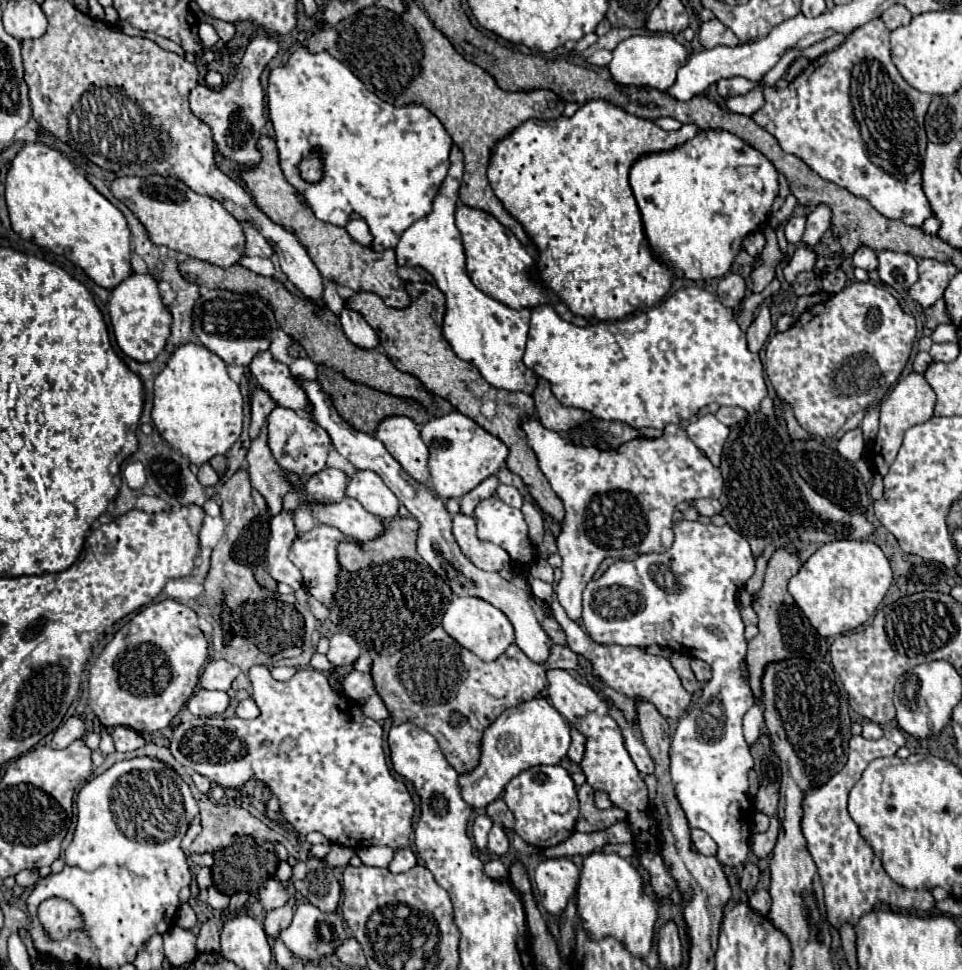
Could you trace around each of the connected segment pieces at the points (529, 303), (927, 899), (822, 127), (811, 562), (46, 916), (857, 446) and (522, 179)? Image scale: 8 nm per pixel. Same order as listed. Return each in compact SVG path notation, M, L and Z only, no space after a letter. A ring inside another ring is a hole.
M459 205L455 211L457 229L463 237L463 247L467 255L467 273L475 287L493 297L499 303L505 303L513 309L535 309L549 301L547 289L533 277L535 261L519 243L519 239L505 229L495 217L485 211L469 209Z
M887 725L881 739L871 741L863 735L853 735L849 741L849 759L845 767L833 775L827 783L819 787L811 787L803 795L803 819L801 831L807 841L807 851L811 853L821 885L825 889L825 907L827 907L827 921L833 927L841 927L843 923L857 925L861 915L871 911L871 905L877 901L893 903L899 909L919 909L919 907L935 907L935 899L929 891L909 891L885 873L881 861L875 857L873 849L861 837L857 823L851 819L847 811L847 795L851 787L859 781L863 773L863 765L869 765L877 757L895 755L899 747L905 745L905 735L899 727Z
M873 19L861 29L853 31L841 47L811 61L811 65L789 83L789 87L765 87L765 105L753 115L753 121L769 131L785 153L803 159L825 181L867 199L881 215L889 219L901 219L905 225L921 227L925 219L933 215L931 205L921 189L921 161L927 145L923 117L933 97L913 89L899 75L889 57L889 33L891 31L885 29L881 19ZM867 95L869 103L863 99L865 111L861 113L859 97Z
M831 541L819 547L789 581L789 593L819 635L841 635L863 625L875 615L877 605L893 583L893 573L883 551L869 541Z
M53 897L39 905L39 919L53 939L63 939L71 931L83 929L83 918L75 905Z
M857 427L857 429L847 431L847 433L839 439L837 451L839 451L845 459L849 459L849 461L853 463L853 461L857 461L857 459L861 457L863 447L865 447L865 441L863 441L863 431L861 431L861 427Z
M593 99L581 105L573 117L553 121L529 119L495 145L487 169L495 197L537 245L539 263L535 277L553 289L575 315L599 317L603 321L623 319L637 309L657 305L669 293L673 269L653 255L629 185L629 171L643 155L677 149L695 135L695 125L683 125L679 131L663 131L653 121L635 117L609 101Z

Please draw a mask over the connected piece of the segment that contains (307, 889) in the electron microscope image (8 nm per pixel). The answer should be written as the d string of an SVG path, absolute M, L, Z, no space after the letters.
M331 845L327 857L309 857L307 861L297 861L293 865L293 885L295 889L321 911L337 911L341 899L341 887L335 879L333 869L337 865L347 865L355 855L355 849L343 845Z

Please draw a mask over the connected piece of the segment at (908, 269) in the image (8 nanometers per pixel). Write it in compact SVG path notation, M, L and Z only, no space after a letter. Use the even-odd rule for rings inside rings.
M879 251L879 279L895 291L907 291L917 281L917 259L901 251Z

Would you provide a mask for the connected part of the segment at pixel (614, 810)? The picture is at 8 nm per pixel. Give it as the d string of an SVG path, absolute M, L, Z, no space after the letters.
M587 783L579 787L577 797L579 797L579 803L581 803L581 813L579 813L579 819L575 823L575 831L581 831L581 833L601 831L601 829L607 829L607 827L615 825L617 821L627 819L627 813L621 807L611 807L607 811L595 809L593 789Z

